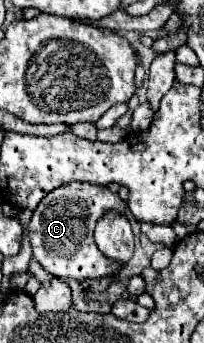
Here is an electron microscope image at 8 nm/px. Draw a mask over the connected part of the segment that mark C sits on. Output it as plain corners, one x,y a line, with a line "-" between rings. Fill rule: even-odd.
66,183
42,203
38,203
30,223
28,223
28,239
34,251
34,259
56,277
72,277
76,281
82,279
98,279
98,277
113,276
123,267
117,261
104,259
94,243
94,225
104,215
104,211
126,211
126,201
120,199
118,193
112,193
106,187
94,183

